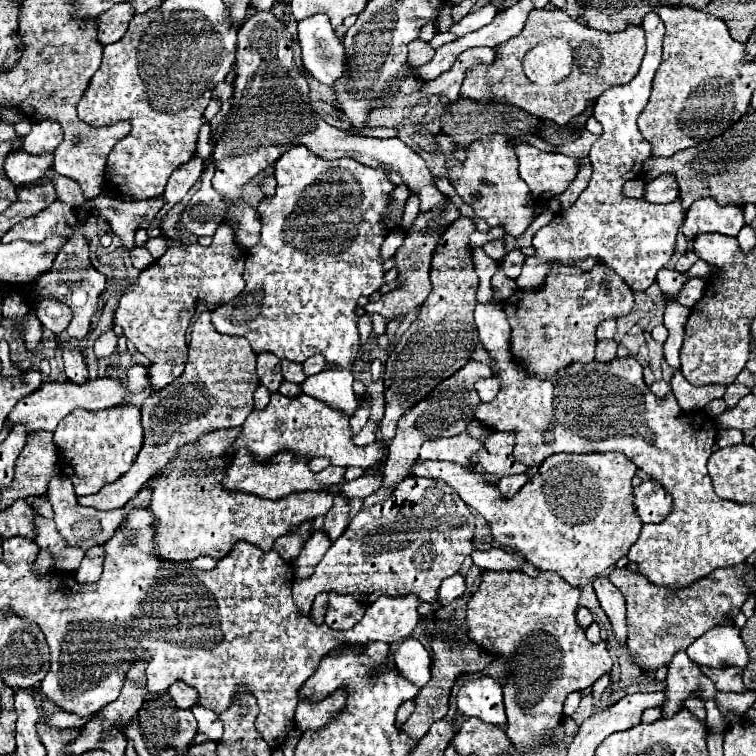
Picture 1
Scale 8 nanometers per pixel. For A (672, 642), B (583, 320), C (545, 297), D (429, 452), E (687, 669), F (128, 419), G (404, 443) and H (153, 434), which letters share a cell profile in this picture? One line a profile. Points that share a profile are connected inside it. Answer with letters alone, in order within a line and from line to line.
A
B C
D
E
F
G
H

